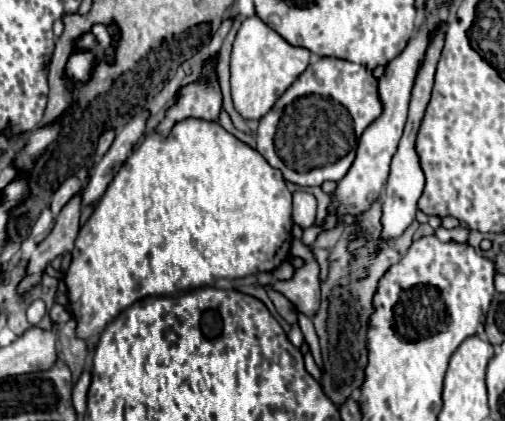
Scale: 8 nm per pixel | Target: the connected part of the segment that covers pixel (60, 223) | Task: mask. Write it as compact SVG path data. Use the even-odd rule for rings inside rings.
M81 191L73 195L71 201L61 209L61 213L55 219L53 231L33 251L27 265L27 277L19 285L21 293L27 293L35 283L39 283L51 259L55 259L59 253L69 253L73 249L79 231L79 217L81 217Z

